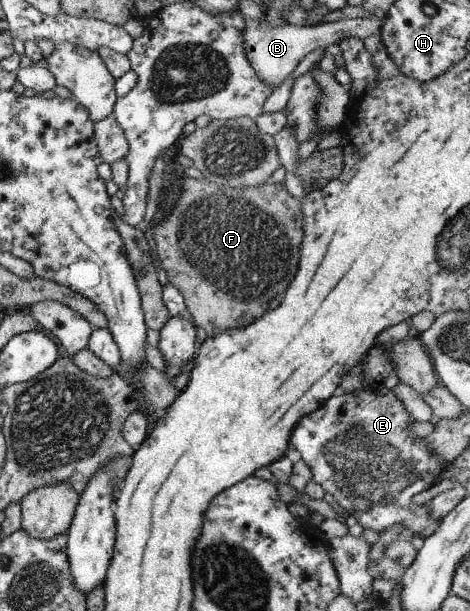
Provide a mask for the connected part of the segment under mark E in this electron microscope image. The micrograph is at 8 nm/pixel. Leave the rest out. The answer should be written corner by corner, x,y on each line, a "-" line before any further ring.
362,388
358,395
337,393
315,411
302,415
290,431
288,445
300,454
301,461
311,472
312,481
320,485
324,494
332,495
343,510
354,515
360,527
372,529
378,535
392,525
400,525
401,537
410,539
411,535
416,535
424,539
438,527
438,522
430,519
426,506
416,508
412,505
412,496
438,481
446,464
440,457
428,453
424,438
413,439
414,435
408,431
408,425
413,422
392,390
382,388
374,393
369,388

